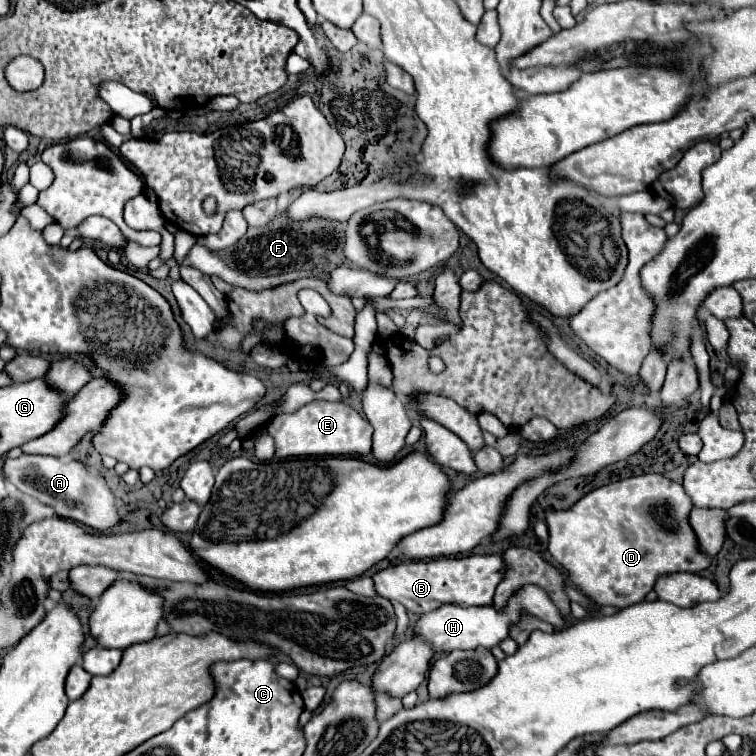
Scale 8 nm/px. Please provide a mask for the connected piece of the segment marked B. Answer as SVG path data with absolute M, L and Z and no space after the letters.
M467 555L467 557L437 557L427 561L411 561L391 565L373 575L377 595L399 601L409 613L429 613L445 603L455 603L461 607L471 605L493 605L495 587L503 581L507 565L503 565L503 555Z

